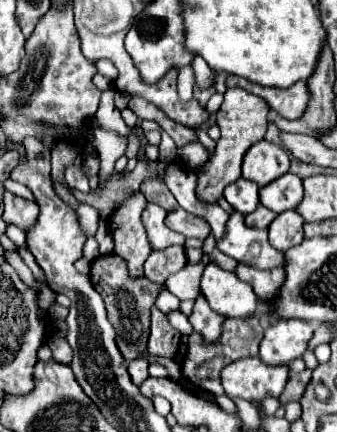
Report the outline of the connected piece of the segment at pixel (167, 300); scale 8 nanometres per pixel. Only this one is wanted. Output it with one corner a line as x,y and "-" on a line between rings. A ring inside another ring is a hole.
162,289
160,293
158,293
158,299
156,299
156,307
162,311
162,313
168,313
168,311
172,311
172,309
178,309
178,299
176,297
172,297
172,295
166,291
166,289

